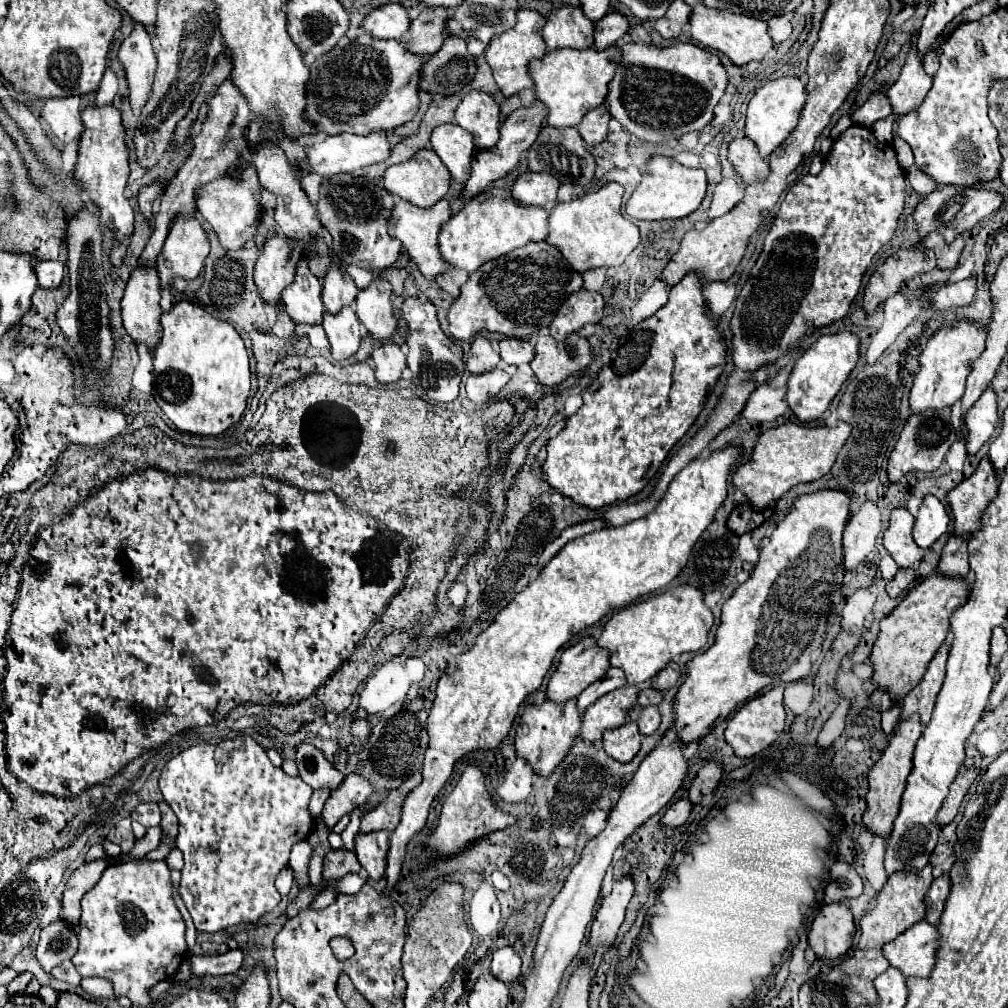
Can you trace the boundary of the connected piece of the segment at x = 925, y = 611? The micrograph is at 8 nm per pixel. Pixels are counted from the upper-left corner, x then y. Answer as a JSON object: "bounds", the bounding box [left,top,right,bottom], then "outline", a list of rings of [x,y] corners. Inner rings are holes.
{"bounds":[871,573,967,703],"outline":[[[933,573],[923,583],[913,587],[907,597],[885,619],[881,619],[881,633],[871,651],[871,679],[877,689],[889,693],[893,703],[901,703],[915,683],[921,681],[925,665],[929,665],[929,659],[933,659],[937,653],[937,647],[941,647],[941,643],[947,639],[949,617],[967,599],[967,589],[967,579],[941,577],[939,573]]]}

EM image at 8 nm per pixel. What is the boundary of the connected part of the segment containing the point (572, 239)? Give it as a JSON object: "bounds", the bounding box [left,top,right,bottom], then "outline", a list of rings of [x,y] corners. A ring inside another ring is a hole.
{"bounds":[547,181,639,273],"outline":[[[611,181],[611,183],[605,183],[595,193],[577,197],[567,203],[559,201],[549,213],[547,243],[553,243],[563,253],[563,257],[569,261],[569,265],[579,273],[593,269],[593,267],[619,267],[627,259],[627,255],[639,245],[639,227],[621,215],[621,197],[623,197],[623,187]]]}

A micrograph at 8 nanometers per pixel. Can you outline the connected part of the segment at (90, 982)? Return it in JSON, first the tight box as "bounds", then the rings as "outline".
{"bounds":[81,977,113,997],"outline":[[[87,977],[87,979],[81,979],[81,989],[93,997],[113,997],[113,989],[111,989],[111,983],[107,979],[101,979],[101,977]]]}

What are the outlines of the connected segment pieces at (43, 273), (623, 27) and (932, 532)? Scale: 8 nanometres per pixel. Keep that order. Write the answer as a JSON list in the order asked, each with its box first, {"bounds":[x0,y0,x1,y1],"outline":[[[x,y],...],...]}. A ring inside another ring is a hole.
[{"bounds":[33,261,63,289],"outline":[[[37,261],[33,271],[39,281],[39,287],[43,289],[55,289],[63,281],[63,263],[61,261]]]},{"bounds":[595,11,629,49],"outline":[[[611,11],[603,19],[595,23],[595,49],[607,49],[611,45],[617,45],[617,41],[627,33],[629,21],[623,13]]]},{"bounds":[913,495,949,549],"outline":[[[927,495],[915,519],[913,539],[921,549],[927,549],[947,531],[947,525],[949,525],[949,515],[943,503],[937,497]]]}]

